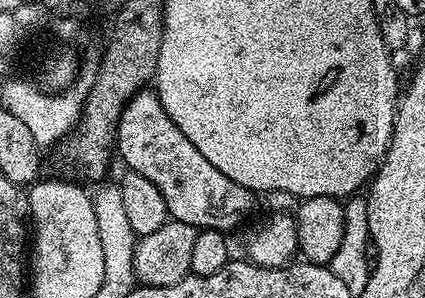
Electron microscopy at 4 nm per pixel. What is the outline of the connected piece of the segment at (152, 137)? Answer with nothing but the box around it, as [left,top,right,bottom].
[115,89,253,233]

